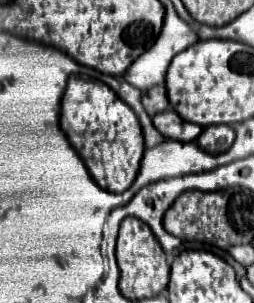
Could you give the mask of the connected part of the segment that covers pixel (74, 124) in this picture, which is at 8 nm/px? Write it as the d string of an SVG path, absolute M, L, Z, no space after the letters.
M80 74L70 76L62 96L60 128L102 190L124 192L130 188L144 154L144 138L136 114L112 92L112 88Z

